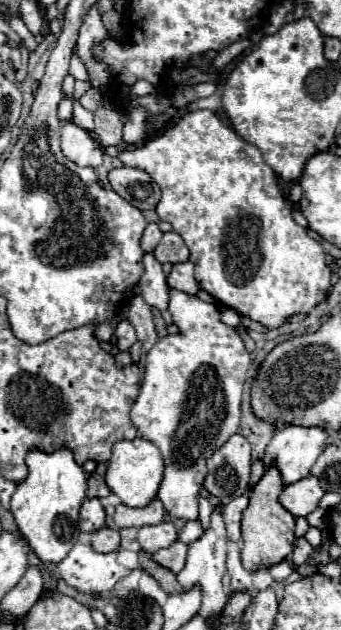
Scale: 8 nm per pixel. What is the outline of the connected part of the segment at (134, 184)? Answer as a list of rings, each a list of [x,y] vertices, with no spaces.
[[[118,167],[108,173],[112,189],[138,209],[154,209],[160,199],[160,187],[142,169]]]

